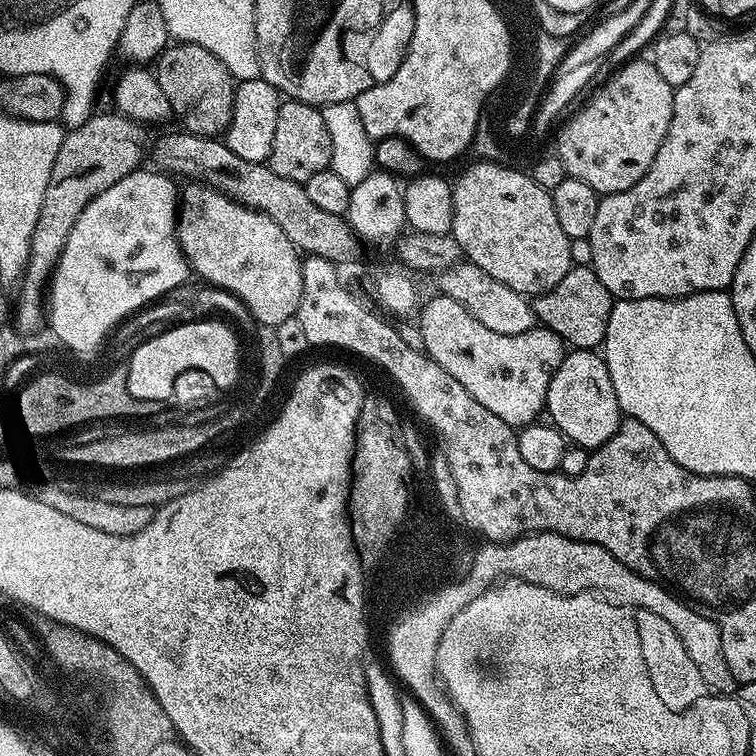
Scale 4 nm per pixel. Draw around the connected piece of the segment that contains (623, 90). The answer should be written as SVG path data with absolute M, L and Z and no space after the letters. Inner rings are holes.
M637 58L623 64L611 73L612 77L565 122L559 125L554 154L562 162L565 173L590 186L601 194L630 190L650 170L658 154L658 146L670 130L672 94L674 89L662 79L662 74L652 65L651 59Z

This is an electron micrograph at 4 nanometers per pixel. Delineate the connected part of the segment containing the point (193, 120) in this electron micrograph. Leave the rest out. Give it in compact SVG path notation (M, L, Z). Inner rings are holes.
M169 43L154 64L156 81L162 86L175 119L180 119L185 129L199 136L219 137L227 132L234 110L236 84L226 66L210 50L197 44Z

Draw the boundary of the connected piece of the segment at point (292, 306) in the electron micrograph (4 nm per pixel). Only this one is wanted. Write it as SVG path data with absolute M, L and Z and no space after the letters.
M192 182L187 185L189 188L183 189L182 195L178 200L178 219L176 222L176 238L180 242L180 250L184 254L185 260L188 262L189 269L193 273L196 272L201 276L205 285L213 288L224 289L227 292L232 292L238 299L245 304L251 312L251 319L257 325L275 326L286 322L286 318L297 315L300 311L300 299L302 298L302 278L304 277L304 268L300 259L301 253L290 242L290 238L286 238L286 234L282 234L282 226L278 226L278 222L274 222L274 218L270 218L266 214L262 214L253 208L245 208L242 204L237 204L235 200L224 195L219 188L209 186L204 182Z

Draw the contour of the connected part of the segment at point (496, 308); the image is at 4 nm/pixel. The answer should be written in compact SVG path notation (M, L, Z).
M467 262L455 264L439 273L438 280L439 291L443 295L466 306L466 310L470 310L470 314L474 314L474 318L478 318L482 326L494 330L494 334L526 334L526 330L537 327L536 311L532 309L529 297L518 290L510 290L510 286L498 282L498 278L490 278L490 274L486 274L486 270L478 266Z

